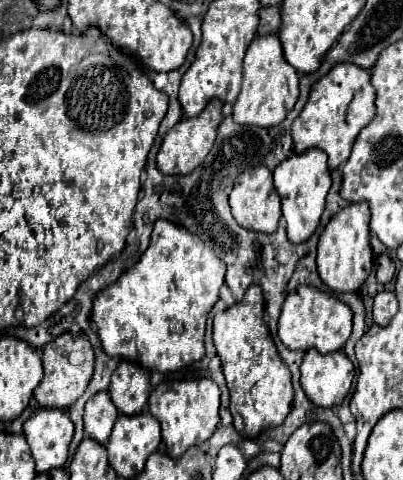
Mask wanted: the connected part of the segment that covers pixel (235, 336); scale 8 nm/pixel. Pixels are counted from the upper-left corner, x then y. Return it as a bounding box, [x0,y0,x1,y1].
[214,286,294,438]

